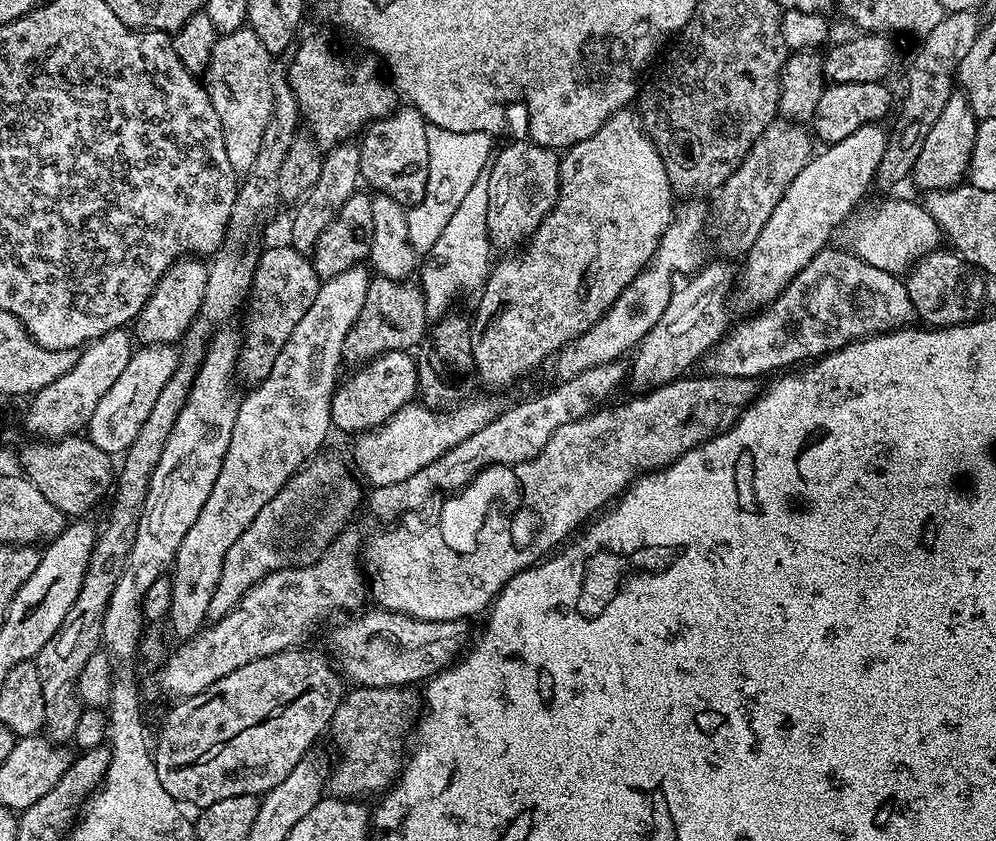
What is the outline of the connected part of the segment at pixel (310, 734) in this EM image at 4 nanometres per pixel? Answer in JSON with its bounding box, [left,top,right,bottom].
[154,647,346,810]

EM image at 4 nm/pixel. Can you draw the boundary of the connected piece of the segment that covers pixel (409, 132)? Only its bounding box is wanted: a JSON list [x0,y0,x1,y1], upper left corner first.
[358,106,430,206]

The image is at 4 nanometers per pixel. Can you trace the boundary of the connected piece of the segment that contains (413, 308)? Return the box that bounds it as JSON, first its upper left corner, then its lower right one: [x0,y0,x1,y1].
[343,277,429,363]

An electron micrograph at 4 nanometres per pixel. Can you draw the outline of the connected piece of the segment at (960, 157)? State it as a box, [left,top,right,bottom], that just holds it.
[911,94,978,190]

